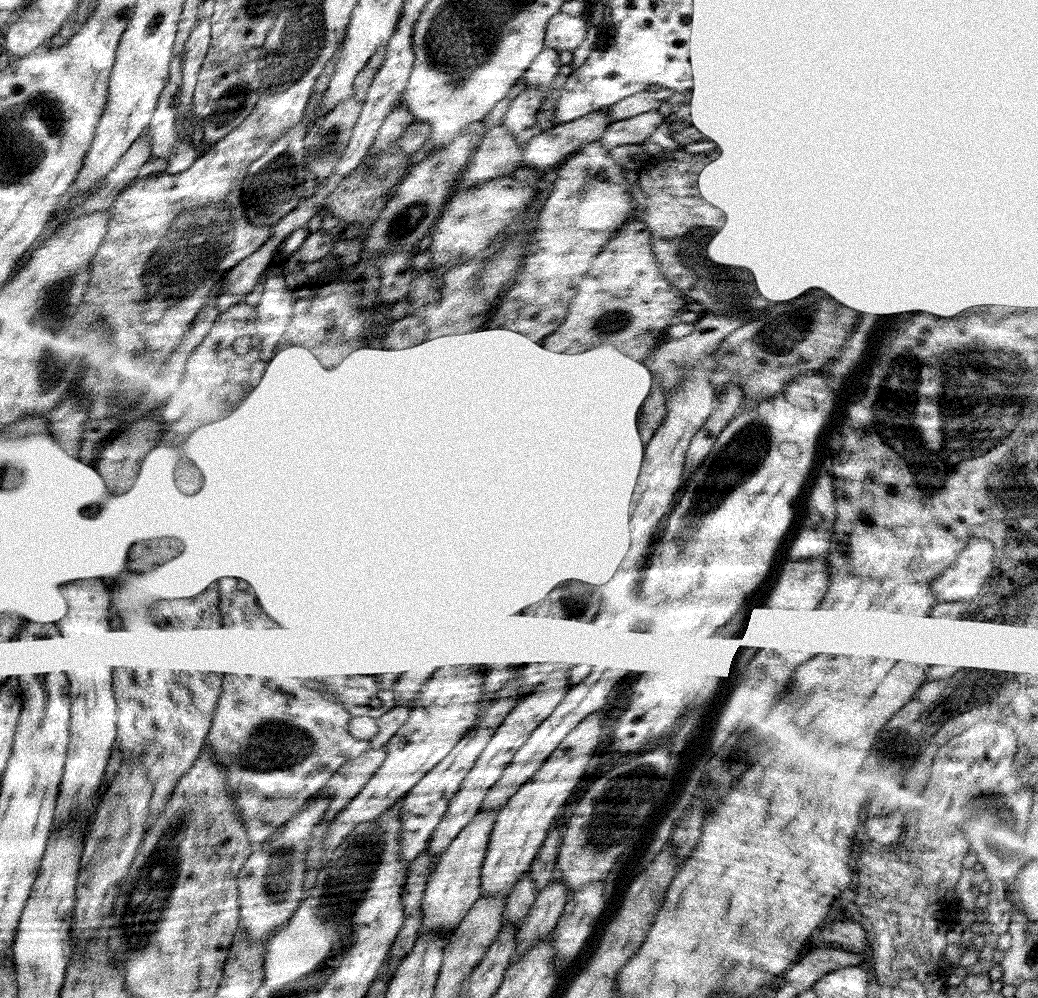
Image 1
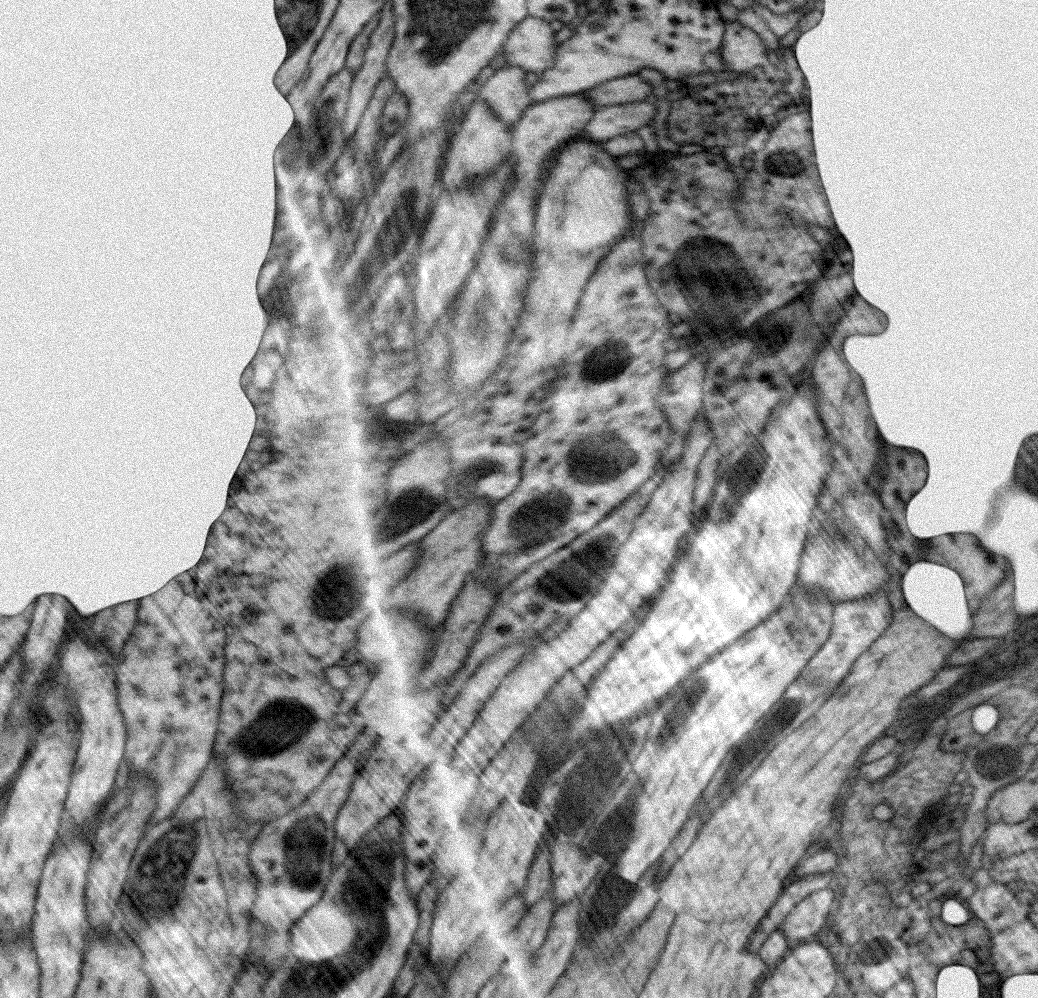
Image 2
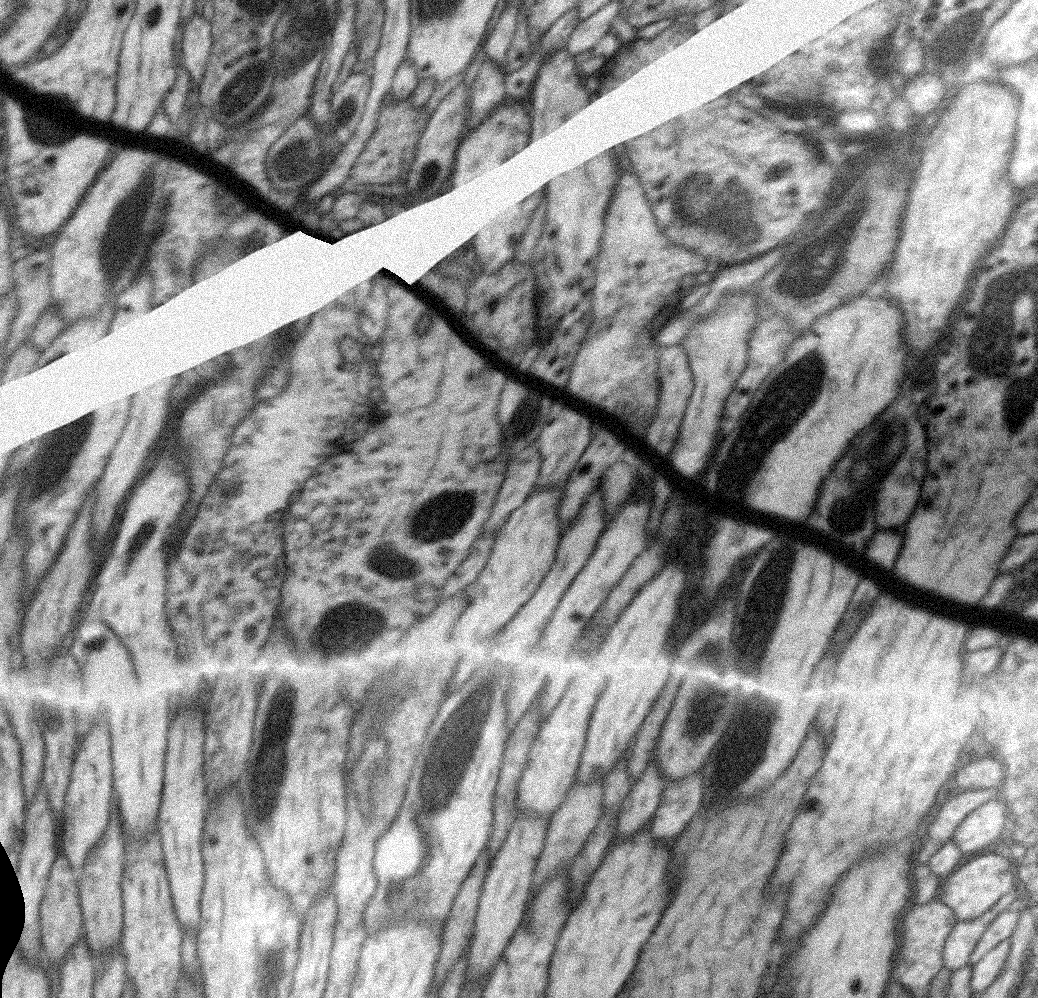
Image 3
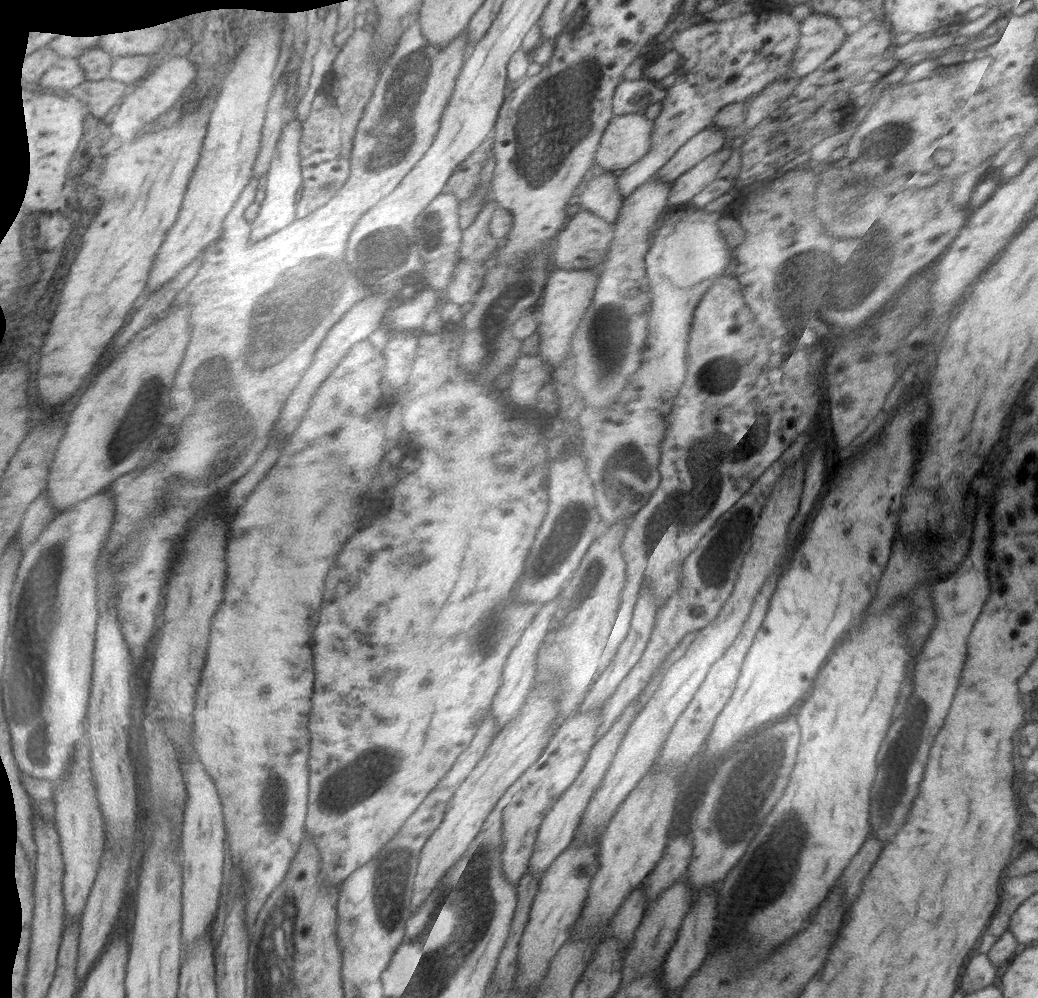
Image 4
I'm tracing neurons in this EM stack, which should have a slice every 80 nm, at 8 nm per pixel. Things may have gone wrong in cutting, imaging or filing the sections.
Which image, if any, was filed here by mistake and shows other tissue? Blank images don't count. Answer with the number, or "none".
none

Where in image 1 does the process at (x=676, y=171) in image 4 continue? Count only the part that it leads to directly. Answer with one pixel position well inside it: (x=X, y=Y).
(x=633, y=106)

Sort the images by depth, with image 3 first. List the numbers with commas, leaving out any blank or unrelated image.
3, 1, 2, 4

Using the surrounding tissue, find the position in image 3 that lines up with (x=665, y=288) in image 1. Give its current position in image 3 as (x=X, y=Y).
(x=673, y=255)

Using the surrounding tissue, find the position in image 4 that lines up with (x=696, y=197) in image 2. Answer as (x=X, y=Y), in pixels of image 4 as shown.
(x=786, y=212)

